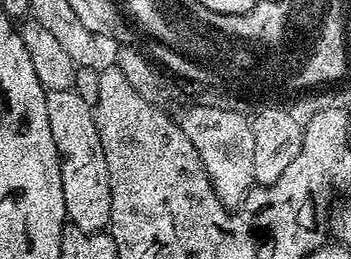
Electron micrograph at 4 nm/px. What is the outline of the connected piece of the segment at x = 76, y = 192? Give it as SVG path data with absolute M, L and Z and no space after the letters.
M58 89L46 94L46 113L50 121L50 137L58 149L60 168L62 169L62 197L68 214L67 222L71 226L86 232L102 231L110 221L110 173L106 169L106 153L102 153L102 137L98 137L98 125L94 107L86 104L76 90Z

